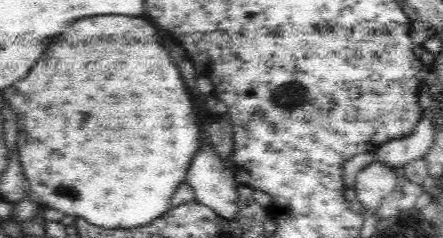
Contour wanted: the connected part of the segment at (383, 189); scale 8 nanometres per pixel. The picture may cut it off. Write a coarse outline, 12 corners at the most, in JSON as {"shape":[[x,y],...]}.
{"shape":[[371,162],[353,188],[362,212],[378,215],[397,188],[394,169]]}

